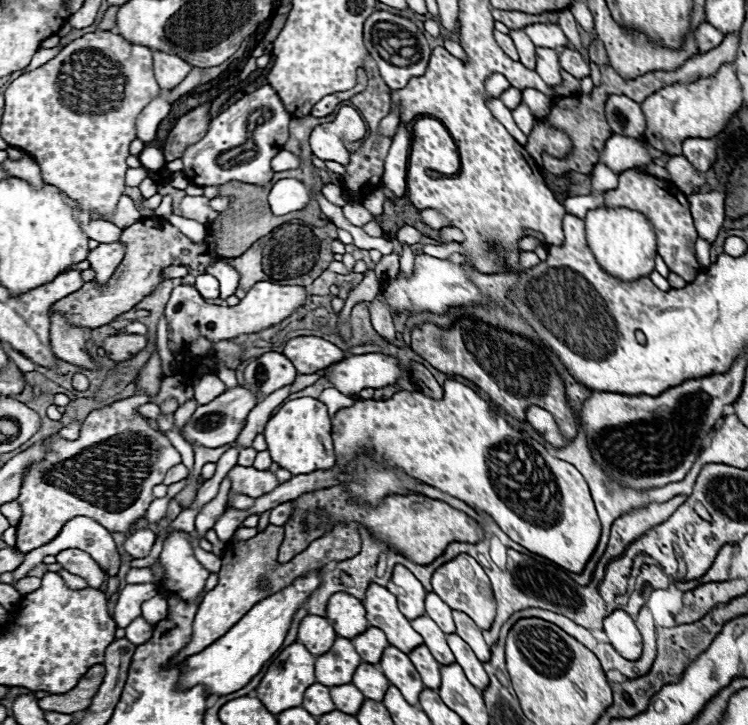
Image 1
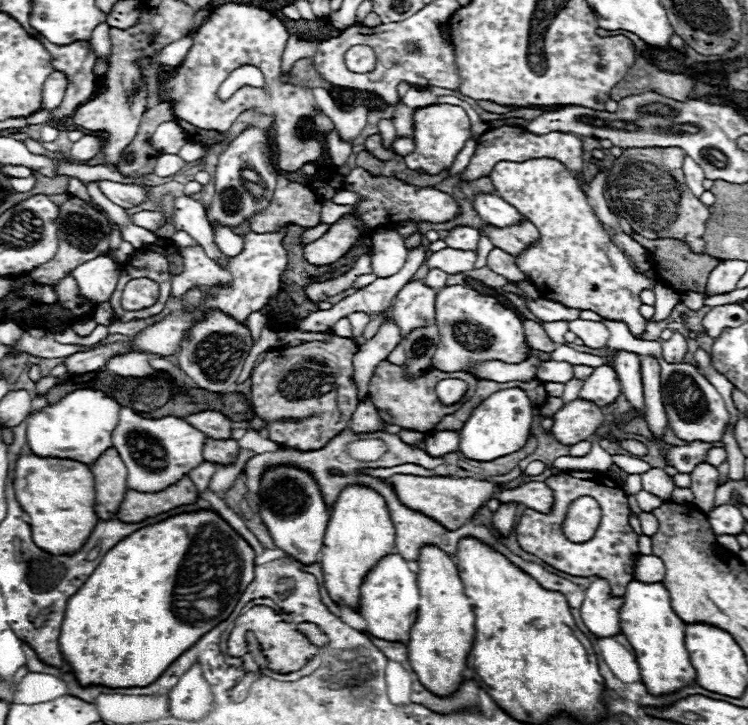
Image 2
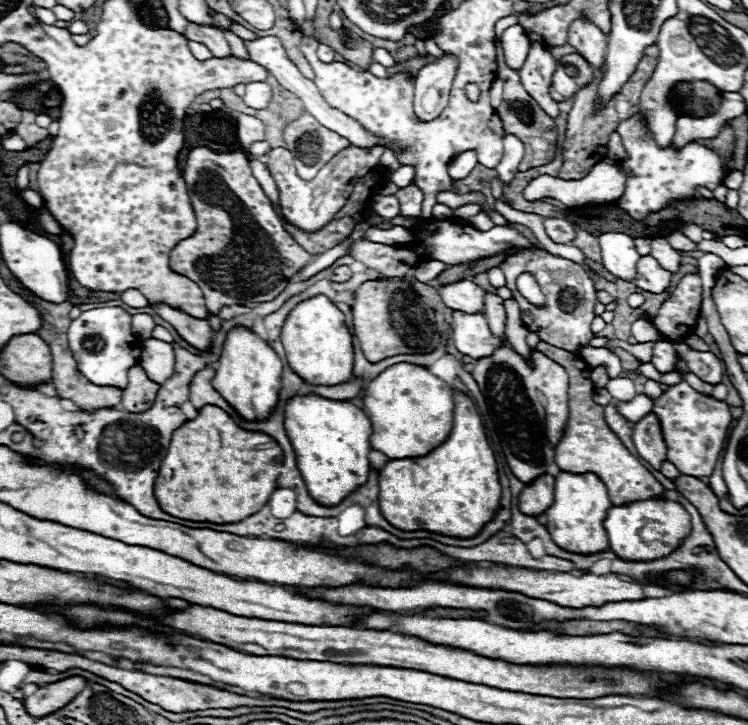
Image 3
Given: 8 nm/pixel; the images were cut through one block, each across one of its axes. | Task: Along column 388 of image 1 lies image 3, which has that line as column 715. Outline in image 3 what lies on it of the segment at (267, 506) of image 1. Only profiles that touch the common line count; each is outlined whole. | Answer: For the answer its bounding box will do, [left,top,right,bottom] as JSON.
[652,382,732,478]

